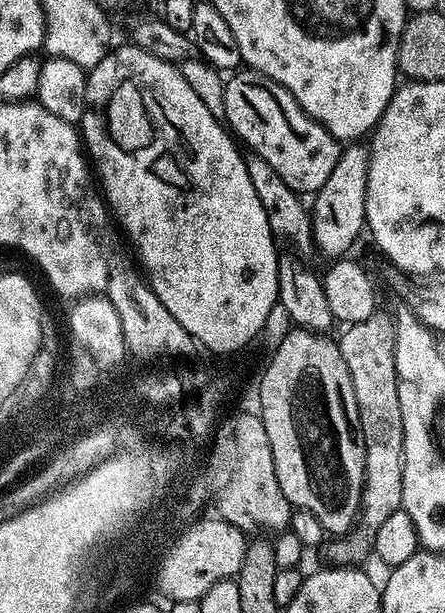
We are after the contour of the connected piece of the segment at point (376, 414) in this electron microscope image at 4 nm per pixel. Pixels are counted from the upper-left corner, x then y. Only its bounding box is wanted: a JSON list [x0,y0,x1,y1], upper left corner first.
[326,312,403,564]

